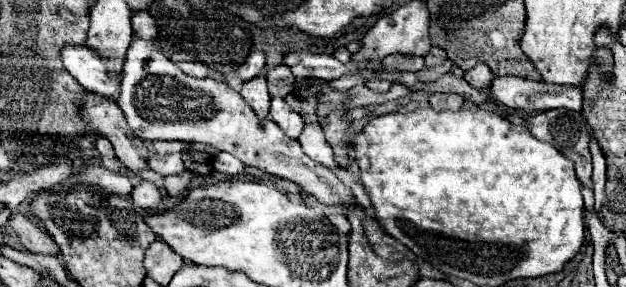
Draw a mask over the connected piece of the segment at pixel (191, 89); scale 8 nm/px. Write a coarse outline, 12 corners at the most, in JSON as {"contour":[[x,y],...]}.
{"contour":[[147,41],[117,103],[139,141],[211,145],[357,205],[225,81],[185,75]]}

